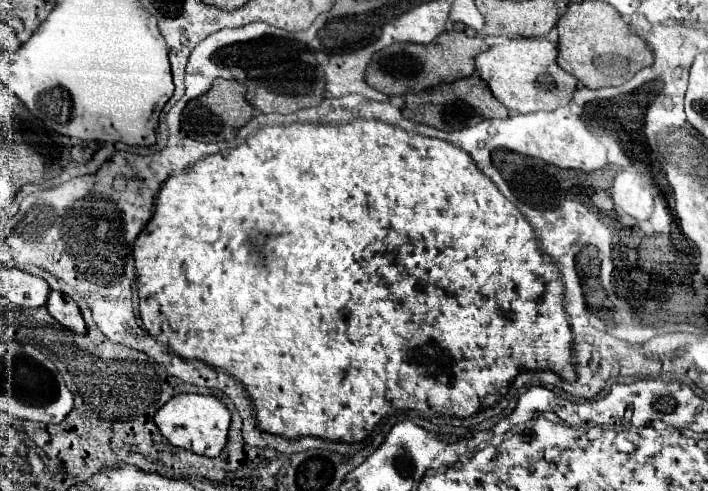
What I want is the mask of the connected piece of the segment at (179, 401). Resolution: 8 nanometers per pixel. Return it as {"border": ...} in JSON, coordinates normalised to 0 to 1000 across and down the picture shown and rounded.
{"border":[[[251,804],[243,809],[232,829],[226,829],[218,845],[218,862],[226,874],[226,882],[249,910],[274,919],[280,927],[305,931],[319,906],[322,890],[322,866],[325,866],[325,837],[314,817],[308,817],[302,804]]]}

